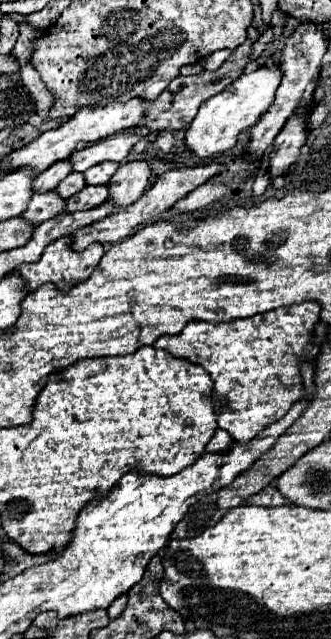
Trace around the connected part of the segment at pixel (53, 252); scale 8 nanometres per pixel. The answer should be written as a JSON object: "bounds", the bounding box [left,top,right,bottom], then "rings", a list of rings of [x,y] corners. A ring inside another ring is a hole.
{"bounds":[17,237,105,291],"rings":[[[61,237],[61,241],[53,241],[53,245],[45,247],[45,251],[43,251],[43,255],[41,255],[41,259],[37,263],[33,263],[33,265],[19,265],[17,267],[21,279],[25,281],[25,289],[27,291],[35,291],[35,289],[39,289],[45,283],[53,283],[57,289],[67,291],[69,287],[73,287],[73,285],[77,285],[81,281],[87,281],[91,277],[93,269],[97,267],[99,259],[105,253],[103,245],[93,243],[85,251],[71,251],[69,245],[71,245],[71,237]]]}

